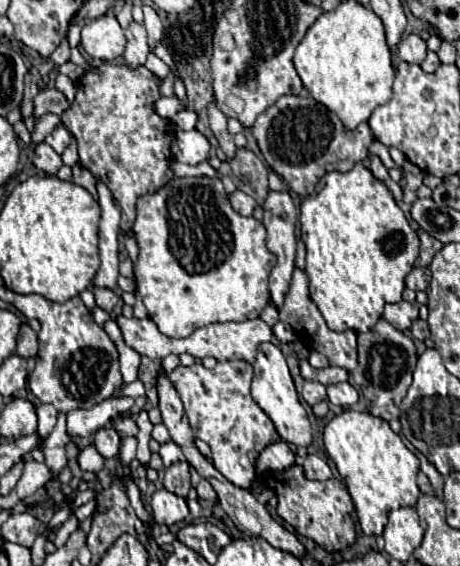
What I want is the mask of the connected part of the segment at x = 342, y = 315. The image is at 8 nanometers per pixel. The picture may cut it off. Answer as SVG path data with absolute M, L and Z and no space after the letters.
M362 163L346 173L326 173L318 181L316 191L300 205L300 231L308 251L304 273L310 281L310 297L332 331L340 333L352 329L356 333L366 333L378 323L378 319L382 319L386 303L402 301L402 291L406 289L404 279L416 265L420 239L408 225L386 185L374 179Z

